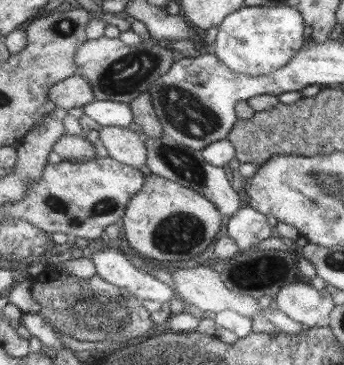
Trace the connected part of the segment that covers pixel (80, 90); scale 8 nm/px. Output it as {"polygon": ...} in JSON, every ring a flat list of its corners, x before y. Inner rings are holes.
{"polygon":[[77,73,69,76,68,79,54,83,49,88,47,96,47,100,62,110,84,106,93,99,92,87,88,80]]}

